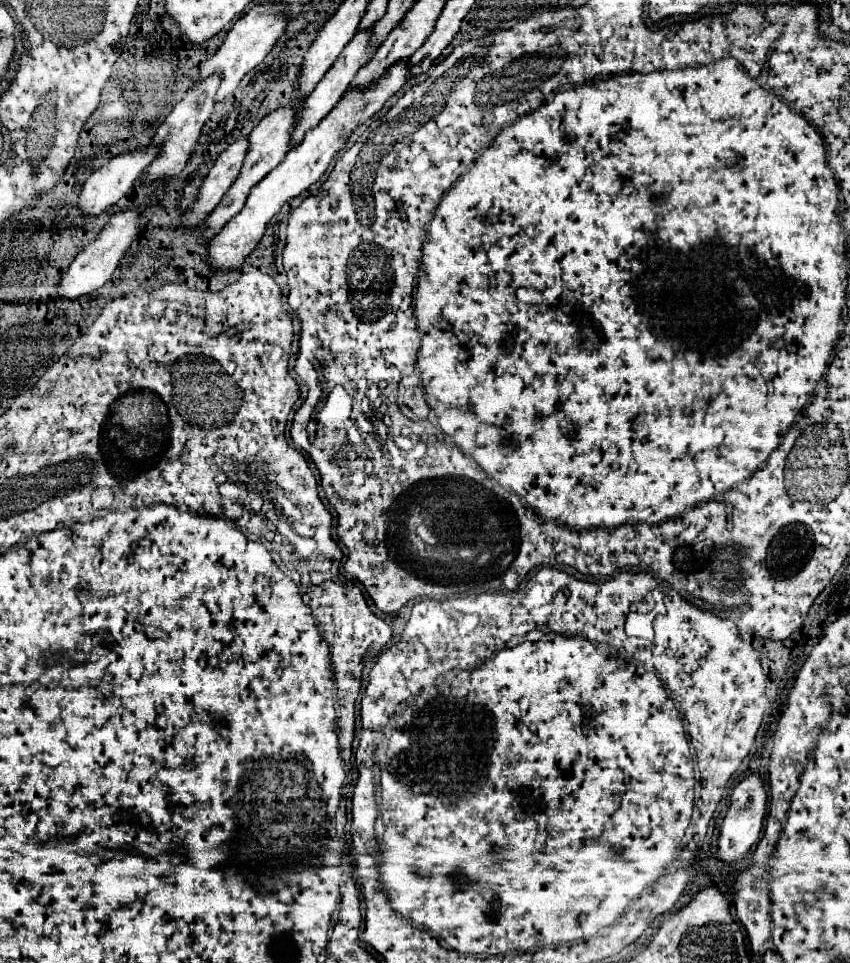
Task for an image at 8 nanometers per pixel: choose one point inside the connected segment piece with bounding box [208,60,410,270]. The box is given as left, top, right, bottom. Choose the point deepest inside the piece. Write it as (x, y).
(305, 163)

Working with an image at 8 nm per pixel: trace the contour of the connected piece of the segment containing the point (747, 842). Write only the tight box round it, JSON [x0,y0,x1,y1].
[718,774,768,862]

